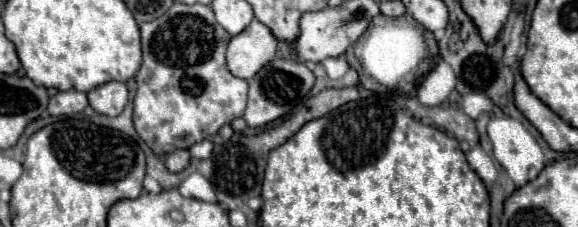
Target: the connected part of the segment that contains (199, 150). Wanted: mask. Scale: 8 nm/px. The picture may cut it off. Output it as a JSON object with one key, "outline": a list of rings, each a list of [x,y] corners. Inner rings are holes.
{"outline":[[[203,140],[203,142],[195,144],[195,146],[191,146],[189,152],[191,152],[193,158],[209,158],[211,152],[213,152],[213,146],[215,146],[215,144],[213,144],[211,140]]]}

